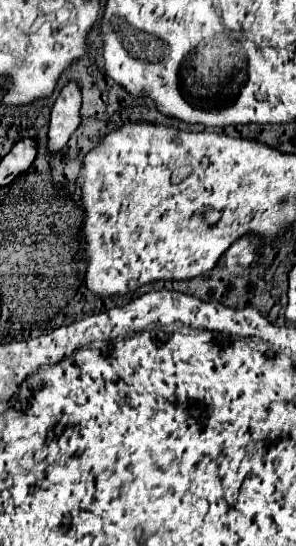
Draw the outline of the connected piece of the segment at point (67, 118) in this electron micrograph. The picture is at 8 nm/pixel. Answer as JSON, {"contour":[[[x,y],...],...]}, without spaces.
{"contour":[[[68,83],[60,91],[52,107],[50,125],[48,125],[48,145],[46,147],[50,153],[60,151],[68,143],[76,127],[80,125],[80,101],[82,101],[82,93],[76,83]]]}

